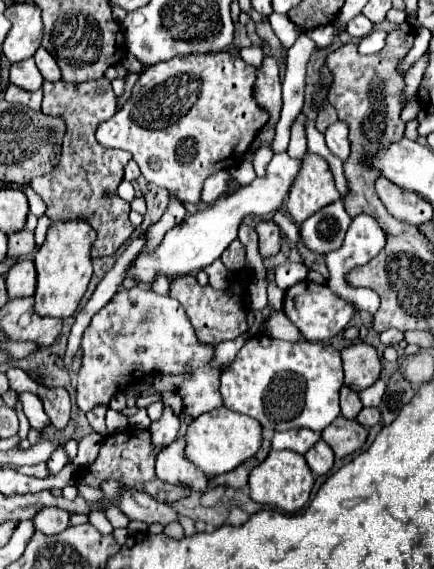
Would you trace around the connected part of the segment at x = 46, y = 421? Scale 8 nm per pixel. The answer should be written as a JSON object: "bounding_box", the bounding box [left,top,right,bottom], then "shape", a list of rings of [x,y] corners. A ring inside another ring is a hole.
{"bounding_box":[18,392,50,432],"shape":[[[22,392],[18,398],[20,398],[24,414],[26,414],[26,418],[34,430],[40,432],[40,430],[50,426],[50,418],[46,416],[42,401],[38,396],[34,396],[30,392]]]}

